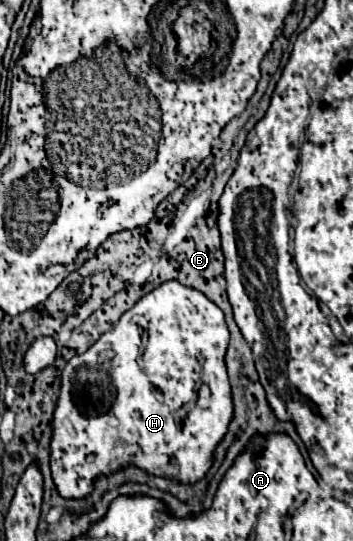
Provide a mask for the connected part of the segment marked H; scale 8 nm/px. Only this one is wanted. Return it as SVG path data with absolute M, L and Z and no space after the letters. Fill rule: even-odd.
M167 281L161 287L147 293L145 297L141 297L127 313L123 313L123 317L117 321L117 325L111 331L101 335L101 339L91 349L87 349L81 355L75 355L71 361L67 361L67 365L63 369L61 397L57 401L57 409L55 409L53 439L51 439L51 473L53 473L53 481L57 485L57 491L63 497L85 497L91 493L93 479L97 475L107 475L127 463L135 463L137 467L145 469L147 473L153 473L159 477L173 477L183 483L195 483L201 477L205 477L205 473L213 461L213 451L215 451L217 443L223 439L223 435L227 433L227 425L233 417L233 399L231 399L231 387L229 387L227 369L225 369L227 345L229 345L229 331L225 325L223 311L215 303L211 303L203 293L199 293L197 289L187 289L179 281ZM89 399L91 399L91 413L89 411L85 413L79 409L79 405L89 403Z

